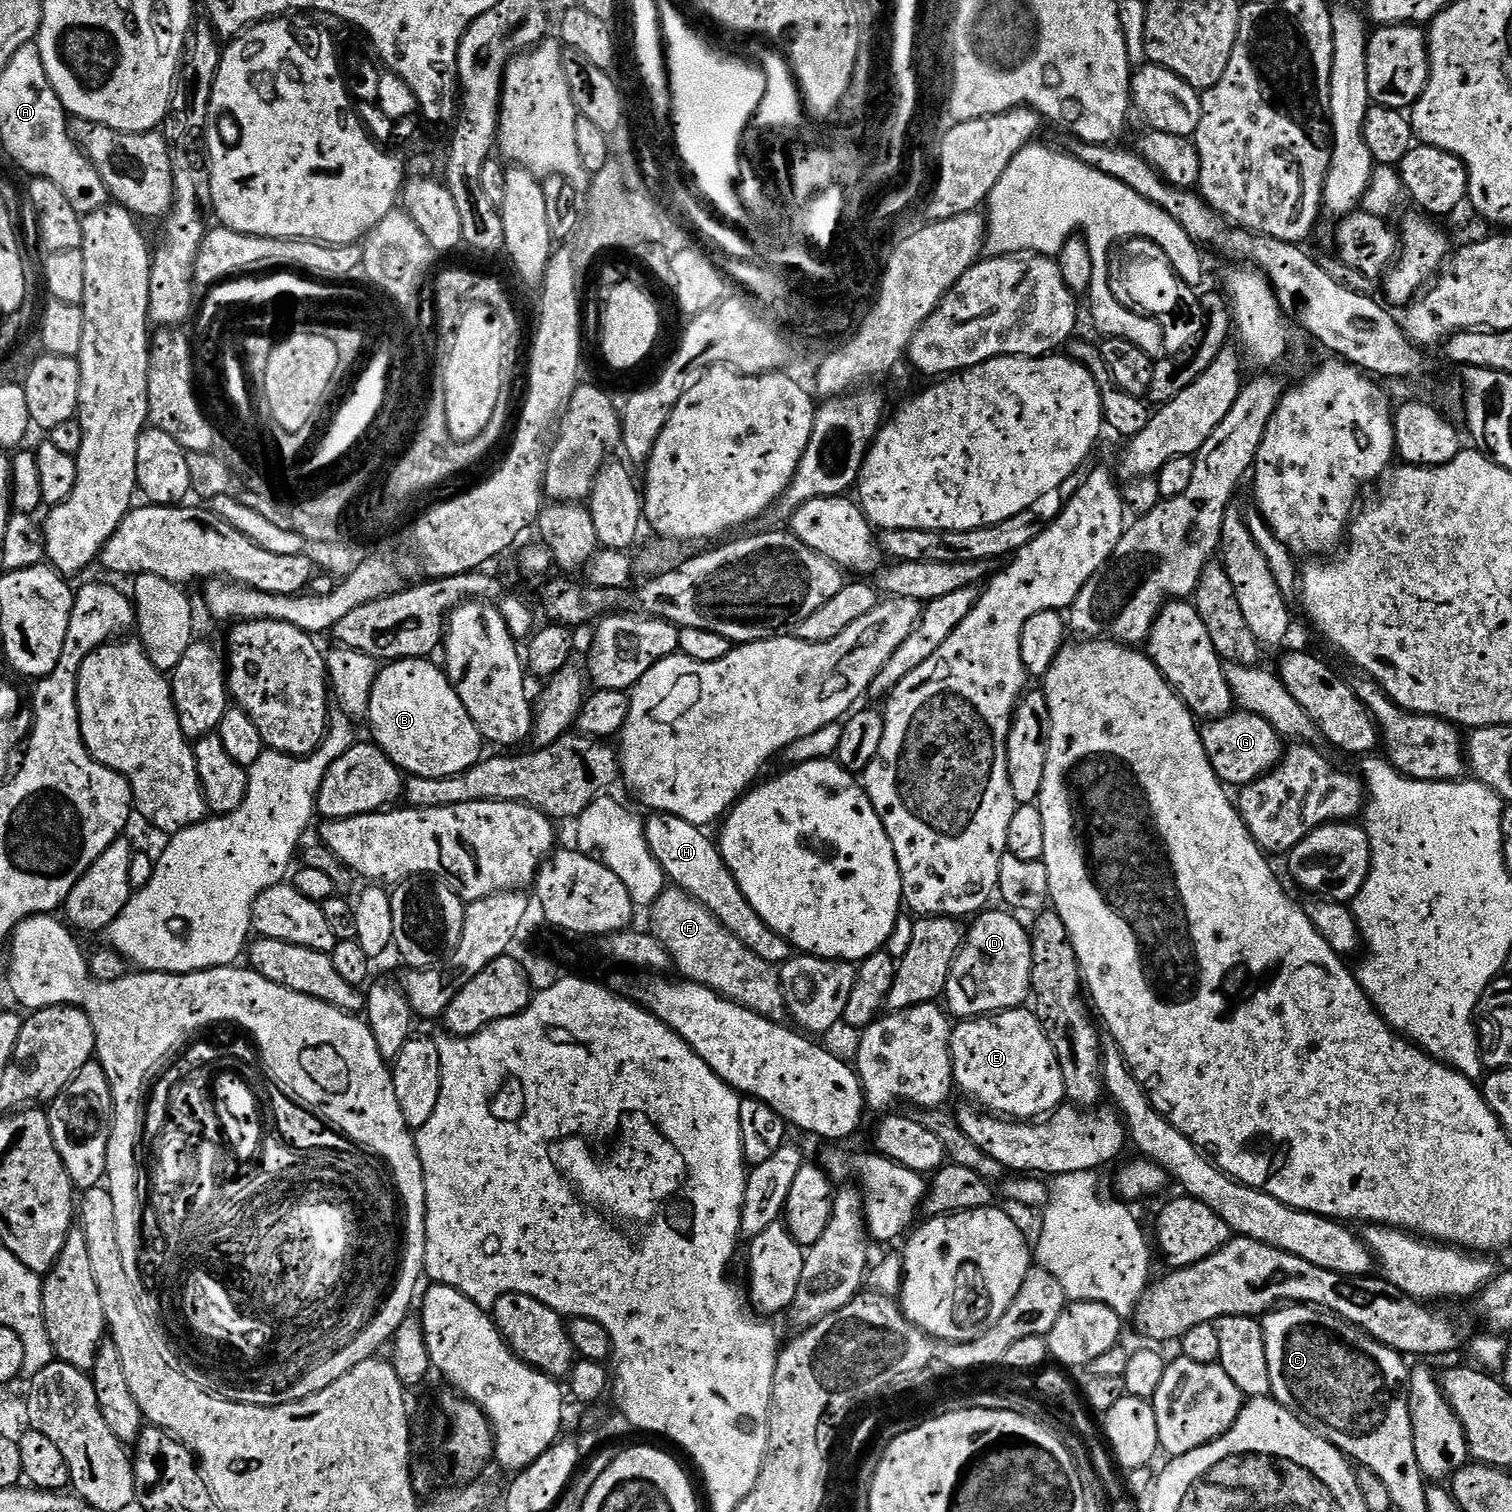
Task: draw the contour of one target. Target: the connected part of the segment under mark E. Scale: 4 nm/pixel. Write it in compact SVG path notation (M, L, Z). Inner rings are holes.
M1021 1006L990 1016L961 1019L952 1028L949 1042L955 1087L977 1100L981 1109L1012 1122L1047 1117L1066 1100L1065 1069L1060 1068L1056 1057L1057 1045L1044 1033L1035 1011L1026 1009Z

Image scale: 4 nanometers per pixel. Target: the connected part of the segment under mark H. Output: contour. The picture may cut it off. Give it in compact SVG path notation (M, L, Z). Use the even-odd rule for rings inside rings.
M664 813L654 814L650 816L650 820L646 820L645 835L649 848L654 858L661 864L661 868L665 872L667 879L677 888L682 889L689 896L694 897L700 904L706 906L715 917L724 921L726 927L734 933L743 942L748 949L758 955L760 959L767 961L770 965L780 966L789 958L793 957L794 949L785 938L778 936L775 932L762 923L761 918L749 906L748 900L741 893L740 887L736 882L736 877L732 871L726 866L724 859L721 858L717 843L712 841L705 835L706 832L694 826L685 819L678 818L676 815L666 815Z

